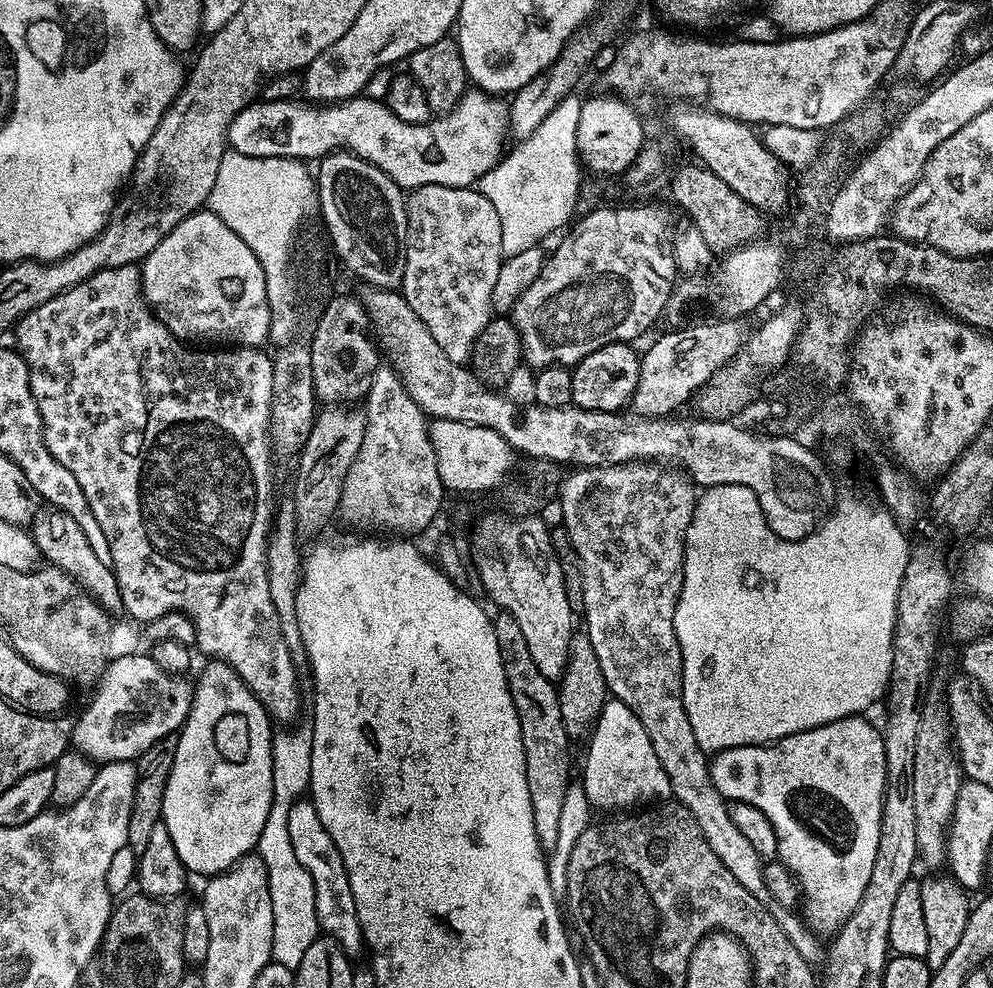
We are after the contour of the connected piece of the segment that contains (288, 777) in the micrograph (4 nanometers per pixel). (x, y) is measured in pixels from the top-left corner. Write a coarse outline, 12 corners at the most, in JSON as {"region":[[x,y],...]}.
{"region":[[311,731],[272,738],[258,854],[274,906],[272,960],[295,970],[321,935],[314,882],[290,846],[309,791]]}

